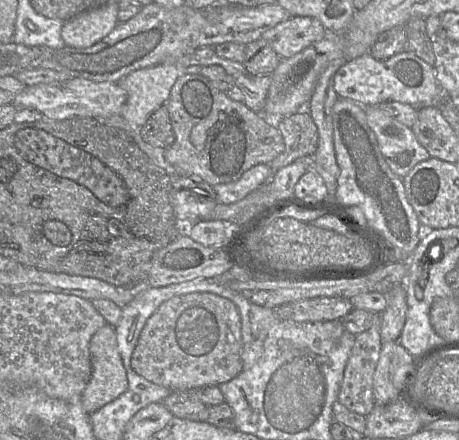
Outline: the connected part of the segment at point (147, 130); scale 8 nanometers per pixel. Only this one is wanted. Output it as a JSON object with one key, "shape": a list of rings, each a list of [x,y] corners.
{"shape":[[[166,105],[154,110],[145,124],[138,130],[143,141],[153,147],[166,149],[175,141],[175,134]]]}

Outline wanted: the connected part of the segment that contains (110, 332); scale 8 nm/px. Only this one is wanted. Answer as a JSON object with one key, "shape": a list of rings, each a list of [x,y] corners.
{"shape":[[[105,324],[92,336],[89,344],[91,355],[91,378],[81,395],[84,412],[91,415],[104,405],[118,398],[128,389],[127,374],[118,351],[117,337],[114,326]]]}

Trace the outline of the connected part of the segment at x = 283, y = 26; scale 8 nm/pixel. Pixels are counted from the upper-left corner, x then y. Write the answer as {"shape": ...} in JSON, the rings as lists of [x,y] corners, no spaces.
{"shape":[[[293,16],[265,31],[265,39],[282,58],[289,58],[314,42],[323,39],[328,31],[314,17]]]}

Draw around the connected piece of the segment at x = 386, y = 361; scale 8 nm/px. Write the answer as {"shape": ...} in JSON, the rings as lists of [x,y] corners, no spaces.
{"shape":[[[399,341],[382,344],[373,377],[375,405],[386,405],[398,400],[399,390],[413,358]]]}

